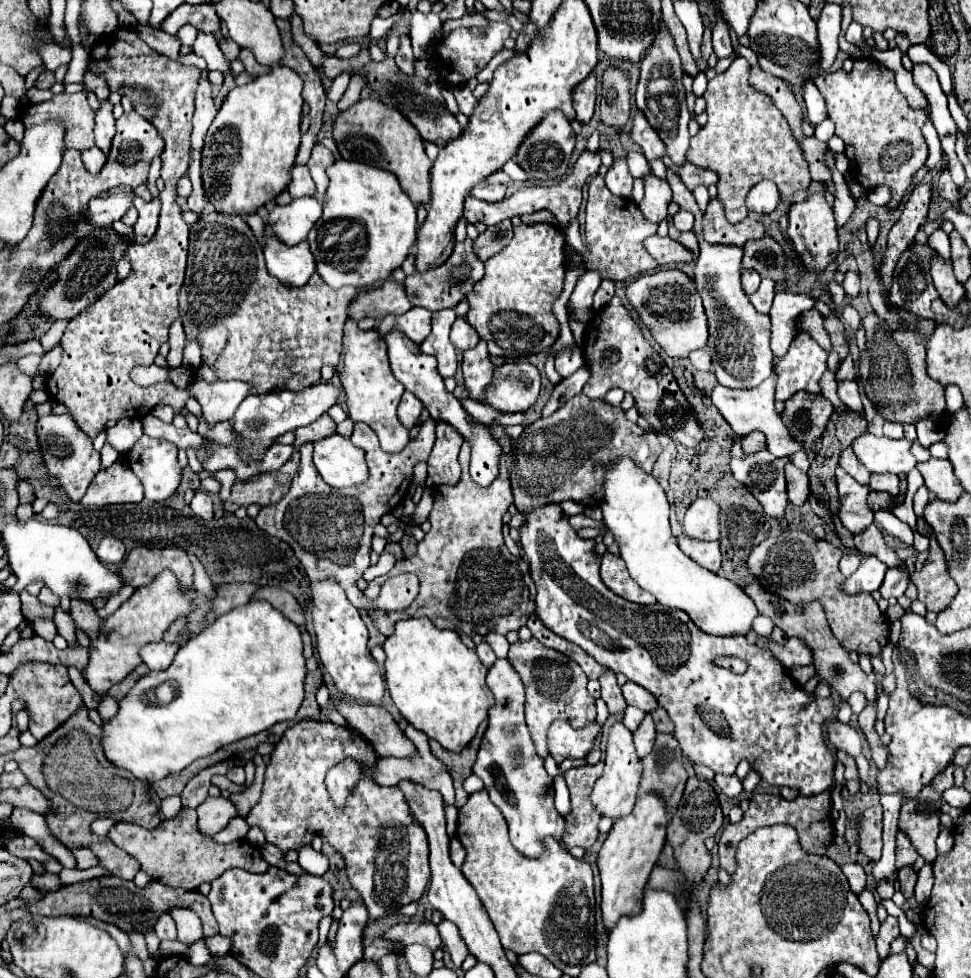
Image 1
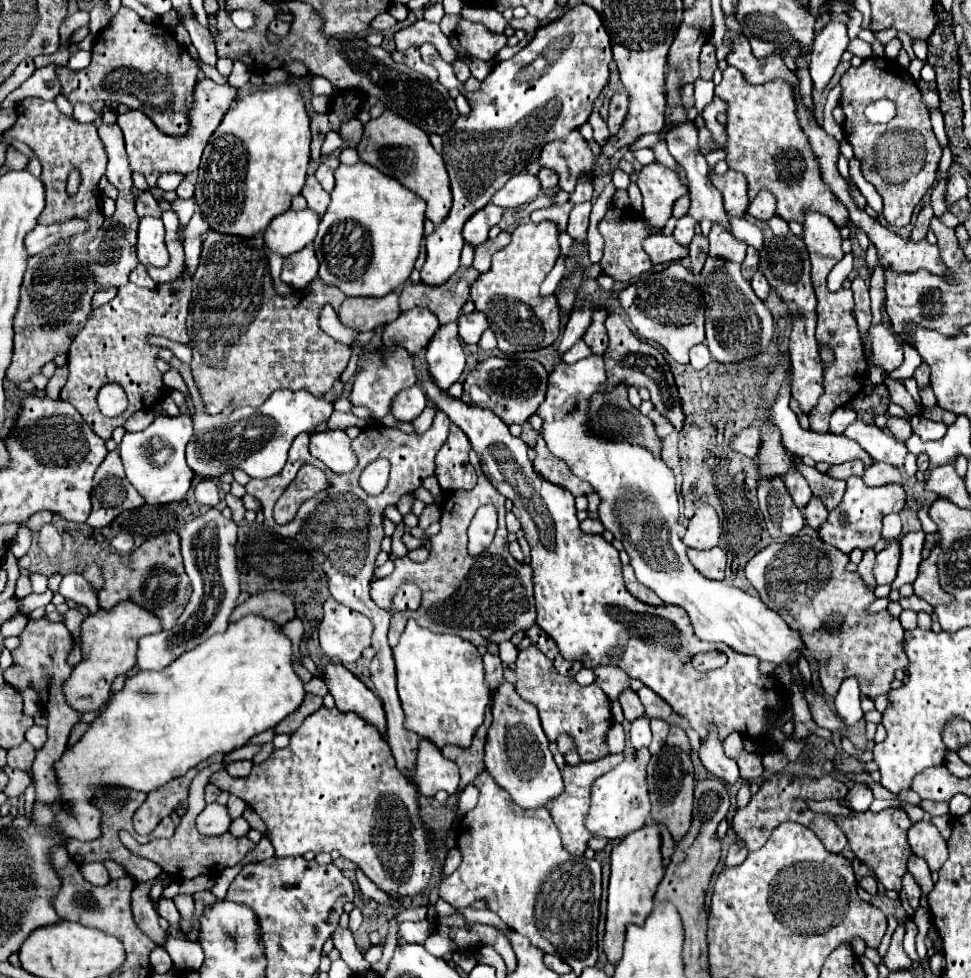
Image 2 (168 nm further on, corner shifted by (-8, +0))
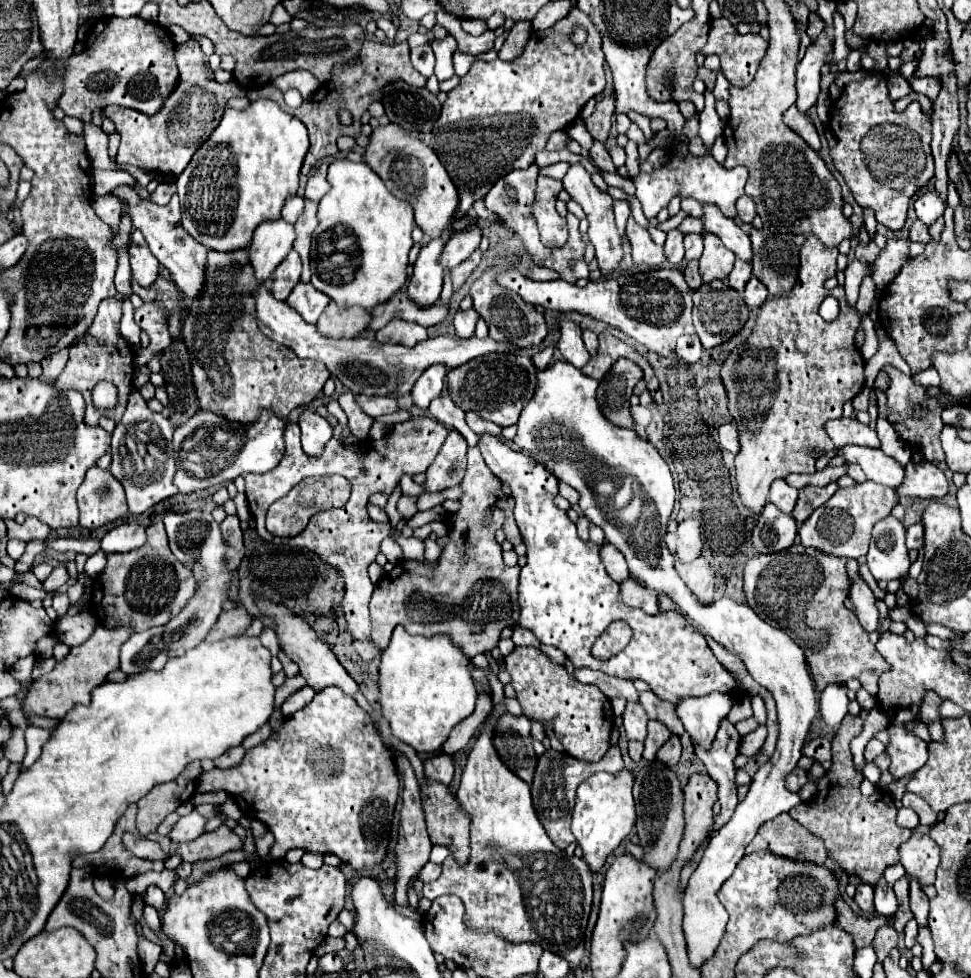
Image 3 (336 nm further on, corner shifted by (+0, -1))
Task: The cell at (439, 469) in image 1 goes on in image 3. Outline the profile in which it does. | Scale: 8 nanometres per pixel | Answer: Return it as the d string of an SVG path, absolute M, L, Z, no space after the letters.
M451 430L439 456L425 472L427 476L423 484L425 490L441 492L445 488L459 486L465 476L465 466L467 466L467 442L457 430Z

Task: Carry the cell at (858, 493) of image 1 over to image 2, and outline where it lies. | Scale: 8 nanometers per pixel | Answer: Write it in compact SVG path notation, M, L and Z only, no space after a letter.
M849 477L843 501L829 513L825 525L819 529L819 537L843 553L851 553L853 549L869 549L881 539L881 521L889 513L901 511L905 505L905 491L901 485L885 485L885 487L867 487L861 477Z

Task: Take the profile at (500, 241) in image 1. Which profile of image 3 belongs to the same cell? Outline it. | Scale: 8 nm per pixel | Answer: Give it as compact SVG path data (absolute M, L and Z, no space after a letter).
M475 250L463 264L459 264L457 268L451 270L451 282L453 282L453 290L459 290L463 286L463 282L471 276L471 272L477 268L477 264L481 262L481 252Z

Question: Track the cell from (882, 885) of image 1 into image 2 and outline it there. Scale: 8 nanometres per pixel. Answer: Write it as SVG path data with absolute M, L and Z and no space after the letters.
M889 807L879 813L871 813L871 811L855 813L851 819L835 817L835 821L843 829L843 833L847 835L851 851L875 873L877 881L887 891L891 891L891 889L901 891L901 879L907 873L905 861L911 853L909 843L907 843L907 829L911 825L911 819L907 817L907 813L899 807Z

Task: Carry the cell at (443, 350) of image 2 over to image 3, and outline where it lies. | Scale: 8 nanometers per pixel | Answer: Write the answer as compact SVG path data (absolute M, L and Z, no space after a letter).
M431 366L429 370L425 370L425 374L421 374L421 378L417 380L417 384L411 390L413 396L413 404L421 410L425 410L433 398L437 398L443 390L445 384L445 366Z

